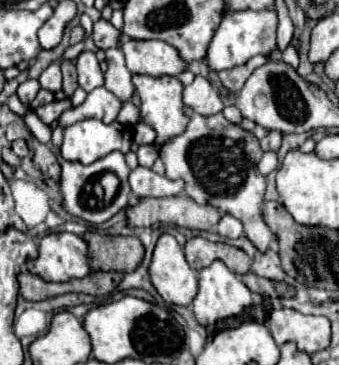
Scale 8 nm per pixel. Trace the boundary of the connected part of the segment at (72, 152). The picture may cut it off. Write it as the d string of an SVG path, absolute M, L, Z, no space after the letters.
M84 119L64 129L60 153L70 163L90 165L112 151L126 153L130 145L132 127L126 127L118 121L106 125L98 119Z

